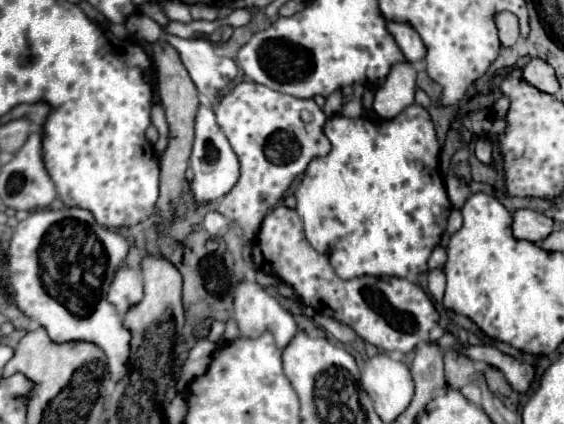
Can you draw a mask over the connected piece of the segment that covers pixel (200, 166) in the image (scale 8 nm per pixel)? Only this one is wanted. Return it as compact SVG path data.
M199 106L197 116L195 116L195 144L193 144L189 166L191 166L193 174L195 174L195 178L191 182L191 190L195 194L195 200L201 202L201 204L217 200L223 194L227 194L235 186L235 182L239 178L237 154L233 152L225 132L217 126L213 110L207 108L207 106Z

